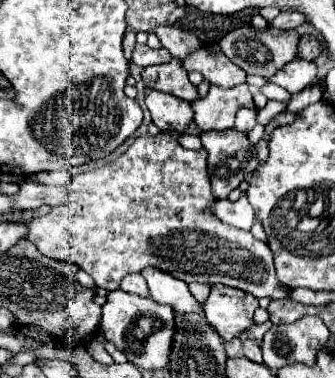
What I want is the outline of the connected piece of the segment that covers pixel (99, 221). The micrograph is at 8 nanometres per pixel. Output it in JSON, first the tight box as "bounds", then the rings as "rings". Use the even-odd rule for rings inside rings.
{"bounds":[28,132,288,300],"rings":[[[160,132],[158,136],[144,134],[138,136],[122,156],[106,166],[72,176],[68,190],[70,196],[64,204],[54,206],[46,216],[34,218],[32,224],[28,224],[28,240],[44,256],[72,262],[88,272],[98,288],[118,290],[126,274],[142,272],[144,268],[154,266],[188,284],[224,284],[254,294],[256,298],[270,296],[276,300],[288,296],[288,290],[276,280],[268,244],[256,240],[246,230],[220,222],[212,214],[210,208],[218,198],[210,190],[208,152],[204,148],[186,150],[170,132]]]}

